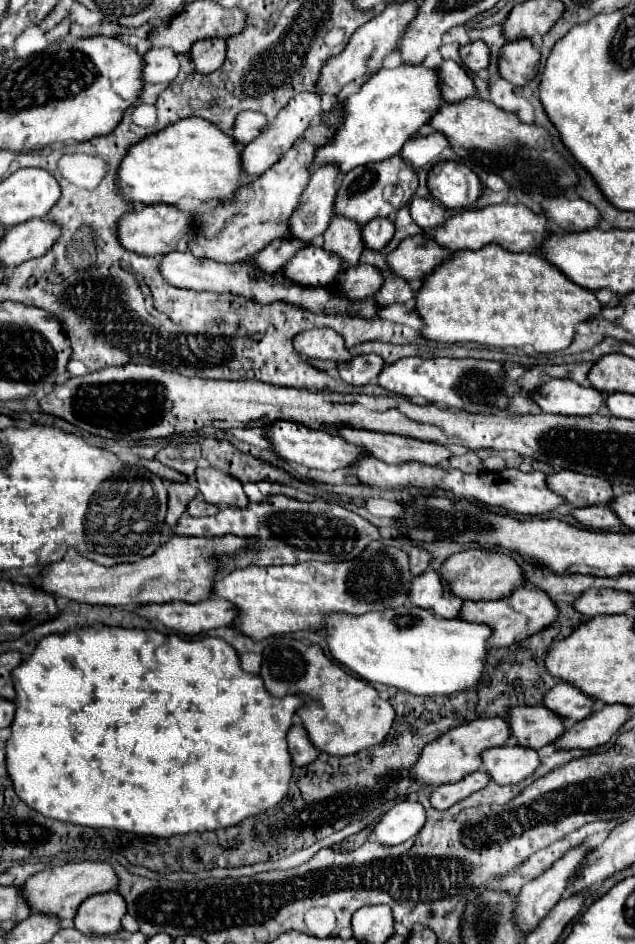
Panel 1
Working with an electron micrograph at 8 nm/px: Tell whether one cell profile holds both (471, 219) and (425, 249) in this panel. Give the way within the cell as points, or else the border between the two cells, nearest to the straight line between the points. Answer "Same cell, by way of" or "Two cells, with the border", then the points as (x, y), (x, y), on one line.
Two cells, with the border (422, 233), (425, 233), (428, 239), (434, 240), (441, 248), (450, 250), (450, 253)

